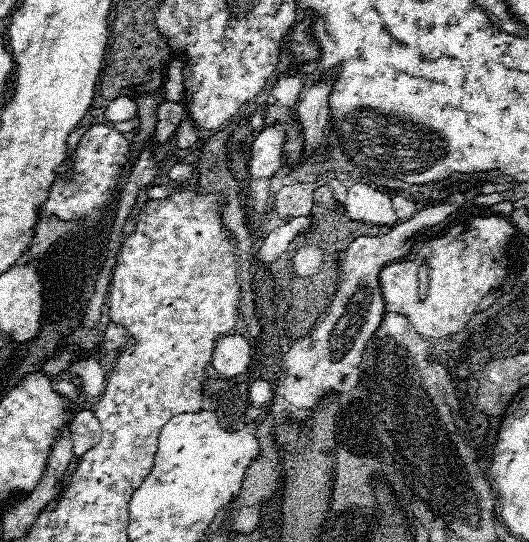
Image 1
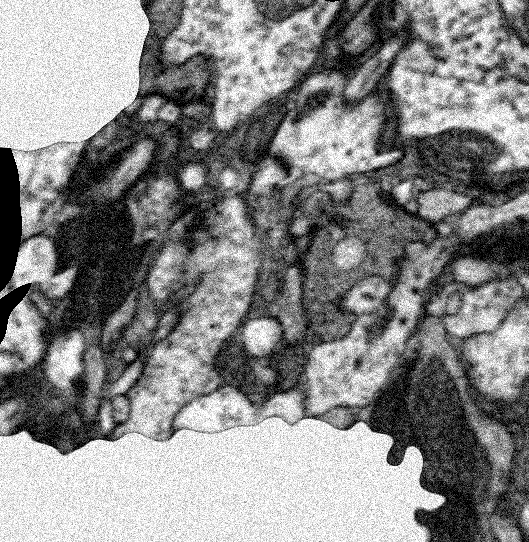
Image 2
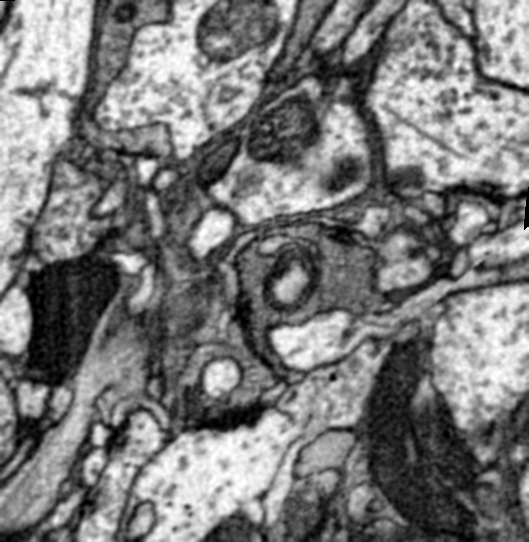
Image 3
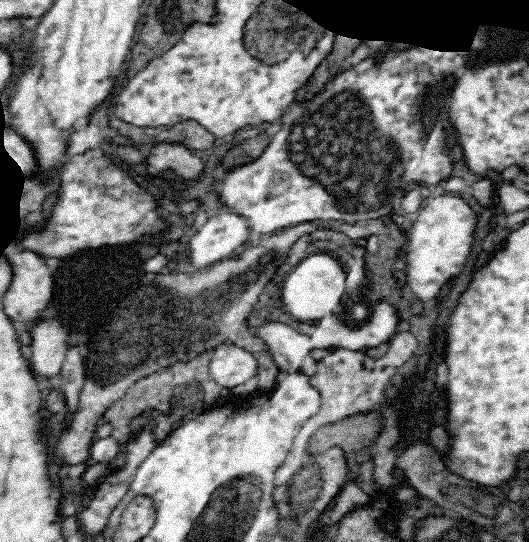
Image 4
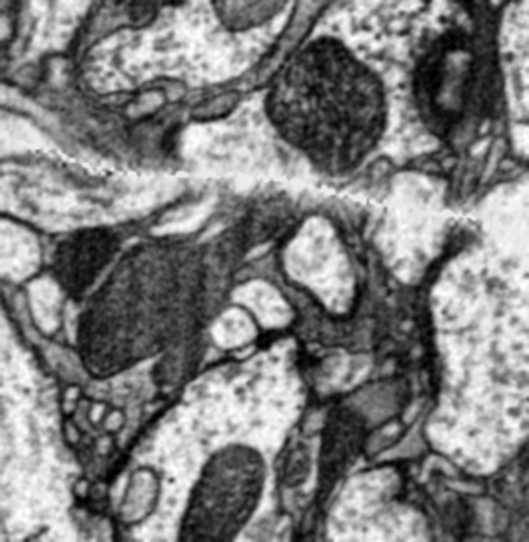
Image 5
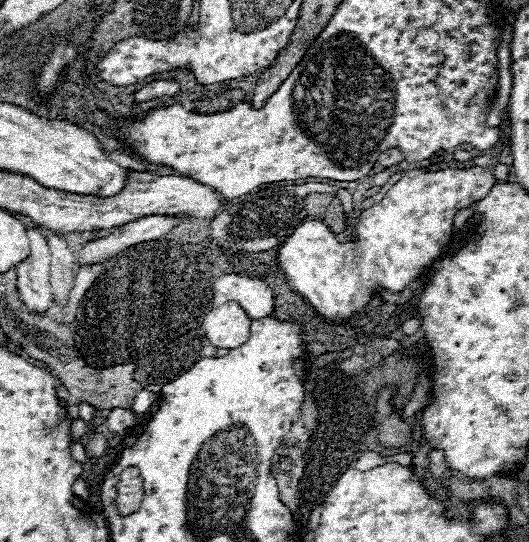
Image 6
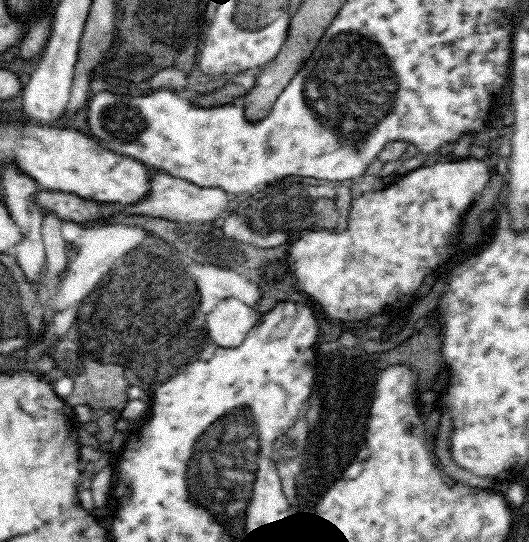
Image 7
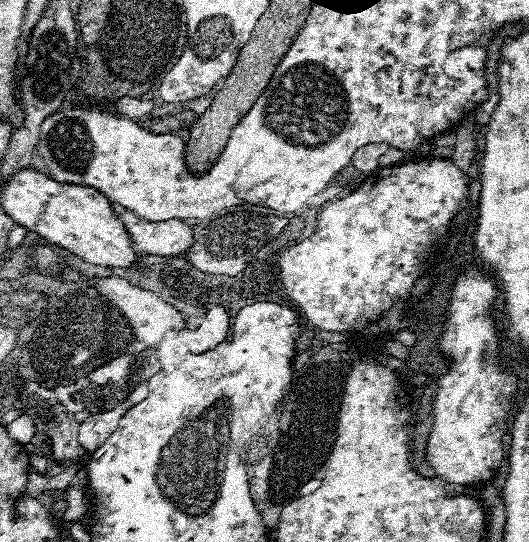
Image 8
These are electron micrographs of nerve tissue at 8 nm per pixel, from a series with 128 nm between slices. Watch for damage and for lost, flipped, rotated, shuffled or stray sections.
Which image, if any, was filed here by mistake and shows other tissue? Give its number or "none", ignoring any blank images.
none

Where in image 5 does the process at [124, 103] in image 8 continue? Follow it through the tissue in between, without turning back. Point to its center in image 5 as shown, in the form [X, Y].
[144, 106]

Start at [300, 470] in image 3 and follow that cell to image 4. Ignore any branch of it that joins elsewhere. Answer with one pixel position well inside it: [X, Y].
[349, 434]

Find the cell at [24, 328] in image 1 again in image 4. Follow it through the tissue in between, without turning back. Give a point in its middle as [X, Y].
[30, 296]

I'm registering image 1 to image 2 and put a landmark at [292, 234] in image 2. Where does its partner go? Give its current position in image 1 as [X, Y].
[250, 243]

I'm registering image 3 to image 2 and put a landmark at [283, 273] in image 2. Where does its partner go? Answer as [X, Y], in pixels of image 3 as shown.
[235, 319]

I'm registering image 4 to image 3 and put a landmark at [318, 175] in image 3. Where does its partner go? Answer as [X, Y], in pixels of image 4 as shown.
[350, 183]

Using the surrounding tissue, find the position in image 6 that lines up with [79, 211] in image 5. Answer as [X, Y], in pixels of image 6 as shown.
[72, 210]

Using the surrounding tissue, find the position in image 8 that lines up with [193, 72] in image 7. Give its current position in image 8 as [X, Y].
[144, 103]

